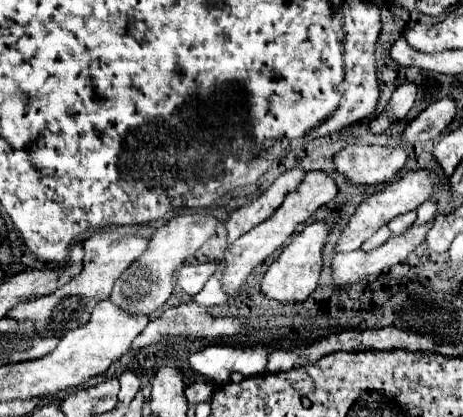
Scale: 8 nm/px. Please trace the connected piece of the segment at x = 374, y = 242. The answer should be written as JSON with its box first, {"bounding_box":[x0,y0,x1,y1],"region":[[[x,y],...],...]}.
{"bounding_box":[361,225,391,251],"region":[[[383,225],[375,235],[371,235],[371,237],[365,241],[365,245],[361,245],[361,249],[363,249],[363,251],[371,251],[371,249],[375,249],[377,245],[383,245],[389,237],[391,237],[391,231],[389,231],[387,225]]]}

